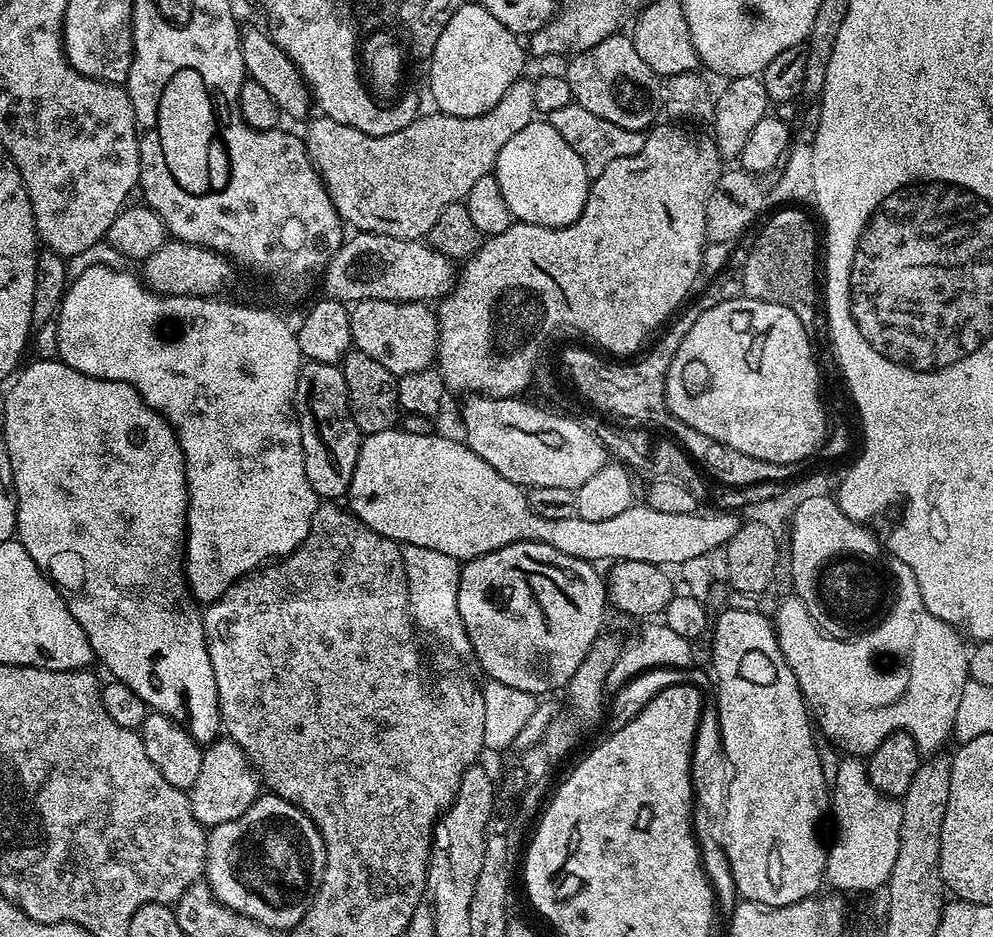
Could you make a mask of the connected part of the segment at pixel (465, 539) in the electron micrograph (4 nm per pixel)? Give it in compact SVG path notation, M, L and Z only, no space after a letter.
M399 427L391 428L385 432L373 432L365 435L360 441L360 453L358 454L358 462L354 466L354 478L350 478L350 486L346 497L347 507L362 523L370 526L370 530L390 534L392 539L401 546L405 544L426 546L426 550L439 550L441 554L450 554L450 558L461 562L485 556L494 550L502 550L502 546L510 546L523 540L529 540L530 542L542 542L546 546L554 546L554 550L558 550L561 554L570 554L570 558L578 558L589 562L597 562L596 560L608 560L607 562L633 560L634 562L650 562L661 566L669 566L668 564L679 566L690 562L690 558L715 553L715 548L716 551L723 549L724 545L730 542L730 538L734 538L734 534L740 529L742 523L741 517L739 515L736 517L732 512L712 512L709 516L703 516L703 511L700 510L690 514L665 514L663 510L649 508L647 503L644 502L633 503L632 507L622 510L622 514L618 514L614 518L605 518L602 522L586 522L586 518L578 515L570 518L541 518L539 514L534 514L534 510L530 510L528 493L521 485L502 478L502 474L498 474L498 470L494 470L494 466L490 466L490 462L478 458L478 454L474 454L474 450L470 450L467 443L457 440L451 440L450 437L439 436L439 434L430 436L426 434L406 434Z

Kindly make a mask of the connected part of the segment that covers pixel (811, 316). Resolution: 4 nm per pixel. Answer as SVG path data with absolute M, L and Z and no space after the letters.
M784 206L773 211L773 216L769 218L768 225L756 236L756 241L752 244L752 249L748 252L748 257L744 260L744 268L740 272L743 295L750 300L761 300L762 302L774 302L778 306L786 306L798 314L798 322L806 330L806 334L811 337L817 335L816 331L822 328L822 312L816 309L816 296L818 300L818 284L816 288L816 228L812 225L812 220L804 212L799 212L796 206Z

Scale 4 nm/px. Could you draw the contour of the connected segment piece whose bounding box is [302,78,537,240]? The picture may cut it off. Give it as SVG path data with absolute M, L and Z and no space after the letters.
M521 78L510 86L510 90L506 90L506 94L502 94L502 102L486 110L486 114L458 118L436 110L433 116L421 115L402 130L385 136L362 134L362 130L354 130L354 126L342 126L342 122L334 122L334 118L320 114L317 120L307 121L308 129L302 132L302 139L341 221L349 229L386 234L390 238L403 240L424 240L430 226L438 222L438 214L442 214L446 206L461 203L470 194L474 182L495 169L502 146L506 146L506 142L510 142L510 138L514 138L522 126L532 123L537 115L534 88L531 79Z

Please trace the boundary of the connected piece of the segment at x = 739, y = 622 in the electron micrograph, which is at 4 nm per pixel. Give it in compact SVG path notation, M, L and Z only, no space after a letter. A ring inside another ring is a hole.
M729 606L724 613L715 617L710 645L710 668L714 673L716 704L720 707L718 731L724 743L722 755L728 759L727 767L732 773L722 843L734 874L737 893L743 899L771 908L797 904L800 900L815 897L821 891L820 883L823 885L826 880L829 851L816 833L816 827L824 814L826 816L830 804L830 784L827 779L824 781L824 768L820 765L820 752L816 749L817 737L814 735L810 709L778 646L776 630L769 617L767 620L760 612ZM760 680L776 680L776 684L760 688Z

